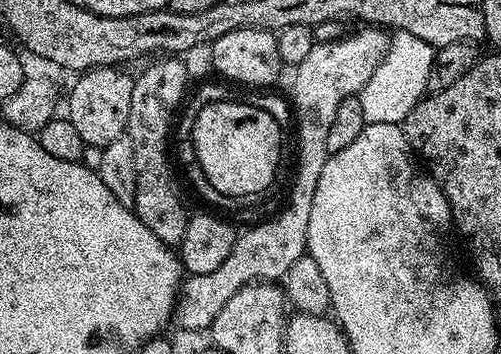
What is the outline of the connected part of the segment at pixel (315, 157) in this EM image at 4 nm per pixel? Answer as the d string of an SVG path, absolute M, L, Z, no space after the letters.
M292 95L292 115L296 120L296 127L298 123L298 176L295 177L294 188L290 191L290 204L275 219L270 219L267 223L260 224L259 227L250 227L246 232L243 230L239 234L232 253L228 253L228 261L224 261L220 269L212 273L190 275L183 282L176 308L176 323L179 323L180 326L187 327L190 331L205 332L214 323L216 313L220 313L220 309L228 305L231 297L236 297L238 290L257 284L259 281L281 280L291 269L293 263L300 256L307 254L308 216L312 214L312 201L316 197L316 185L320 182L320 173L332 153L328 149L328 125L318 125L318 99L316 97Z

